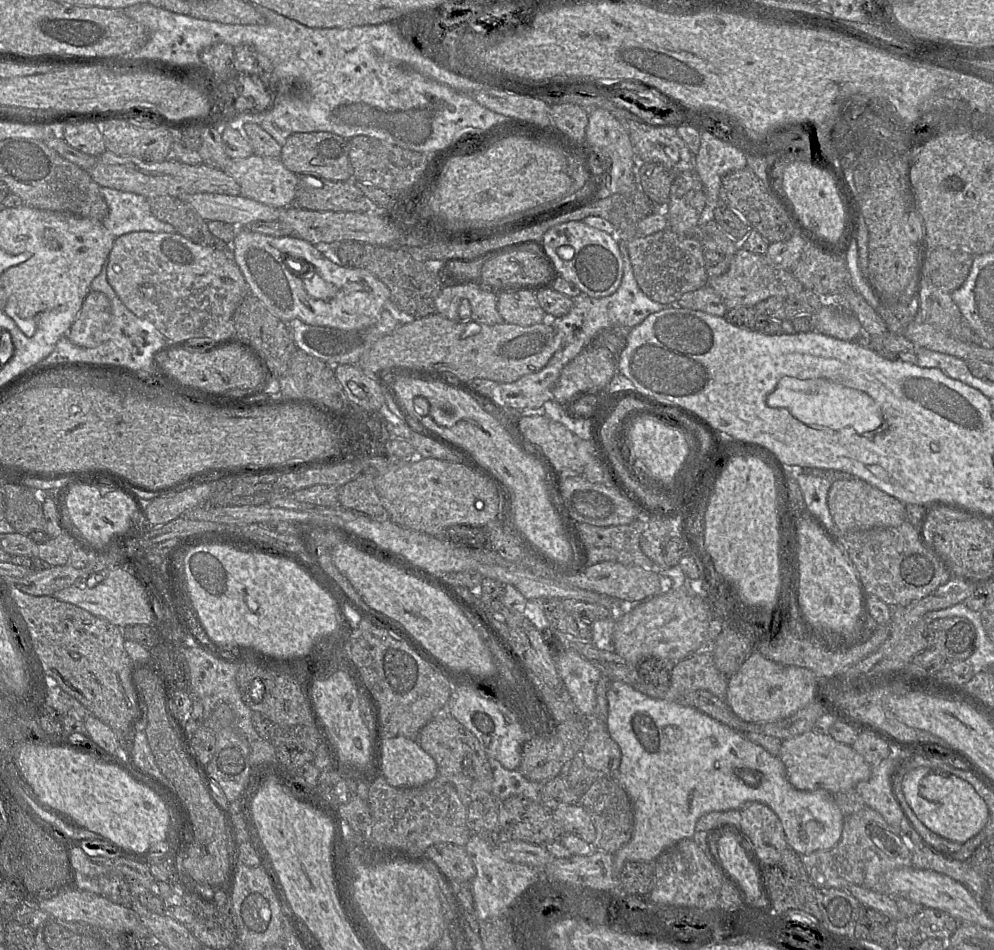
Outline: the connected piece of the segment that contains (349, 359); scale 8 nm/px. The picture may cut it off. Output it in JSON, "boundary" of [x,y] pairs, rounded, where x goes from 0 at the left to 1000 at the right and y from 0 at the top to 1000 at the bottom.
{"boundary":[[[393,323],[385,326],[378,340],[368,346],[342,347],[328,343],[316,343],[301,336],[289,339],[294,357],[299,365],[332,385],[344,383],[359,384],[364,373],[384,355],[394,351],[408,336],[399,331]]]}

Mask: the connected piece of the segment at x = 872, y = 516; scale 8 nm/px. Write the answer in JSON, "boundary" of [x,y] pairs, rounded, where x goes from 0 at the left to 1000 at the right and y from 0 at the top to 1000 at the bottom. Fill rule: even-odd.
{"boundary":[[[867,504],[837,507],[832,528],[840,556],[845,560],[902,555],[911,547],[909,529]]]}

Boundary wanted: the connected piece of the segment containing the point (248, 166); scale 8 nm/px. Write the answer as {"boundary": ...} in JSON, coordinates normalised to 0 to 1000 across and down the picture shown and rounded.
{"boundary":[[[253,163],[248,166],[232,167],[225,181],[236,188],[242,197],[242,205],[264,215],[285,220],[296,215],[300,184],[290,179],[282,166]]]}

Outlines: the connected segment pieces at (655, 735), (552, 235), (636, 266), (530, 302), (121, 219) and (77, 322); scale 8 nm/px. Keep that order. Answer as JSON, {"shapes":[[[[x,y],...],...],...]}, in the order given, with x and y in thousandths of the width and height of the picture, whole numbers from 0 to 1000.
{"shapes":[[[[616,717],[616,719],[612,725],[612,728],[611,728],[611,737],[612,737],[612,751],[611,751],[611,756],[610,756],[610,768],[613,772],[613,774],[615,775],[615,777],[621,782],[621,784],[623,785],[623,787],[625,789],[625,802],[624,802],[623,808],[621,809],[620,821],[625,825],[625,827],[628,829],[628,832],[630,833],[630,835],[633,838],[633,841],[634,841],[635,846],[636,846],[637,860],[638,860],[638,873],[637,873],[637,878],[636,878],[634,885],[632,887],[630,887],[627,892],[625,892],[623,895],[621,895],[620,898],[617,899],[619,906],[620,906],[620,909],[621,909],[621,918],[623,921],[623,936],[624,936],[624,918],[625,918],[625,916],[626,916],[626,914],[630,907],[658,907],[658,905],[660,905],[670,894],[674,893],[676,889],[678,889],[678,888],[680,888],[683,885],[688,884],[688,883],[696,883],[696,881],[699,877],[700,865],[707,858],[714,856],[714,855],[719,855],[719,854],[731,854],[731,853],[736,853],[736,852],[745,852],[746,849],[749,848],[751,845],[765,844],[765,845],[772,847],[773,849],[775,849],[780,855],[780,857],[783,859],[783,861],[785,862],[785,864],[787,866],[790,881],[791,881],[791,884],[792,884],[794,892],[796,892],[800,897],[802,897],[806,901],[816,899],[816,898],[821,897],[821,896],[835,895],[839,891],[841,891],[843,888],[843,886],[845,885],[846,880],[847,880],[848,869],[850,866],[850,860],[849,860],[848,856],[846,855],[845,851],[843,849],[842,845],[840,844],[840,836],[836,836],[835,834],[833,834],[831,832],[806,833],[806,832],[801,831],[793,822],[792,817],[791,817],[790,805],[785,800],[784,796],[779,796],[779,795],[775,794],[773,791],[771,791],[765,784],[762,784],[762,783],[754,780],[745,772],[739,769],[738,767],[732,765],[731,763],[726,762],[725,760],[717,757],[716,755],[703,748],[700,745],[694,744],[694,743],[689,742],[689,741],[684,741],[684,739],[671,738],[671,737],[666,737],[666,736],[657,736],[657,735],[652,734],[652,733],[644,729],[643,727],[639,726],[636,723],[636,721],[632,721],[632,720],[627,719],[625,717]]],[[[572,233],[551,241],[544,254],[562,291],[578,299],[586,308],[596,314],[606,314],[623,303],[627,291],[627,274],[624,254],[619,247],[592,238],[588,233]]],[[[672,239],[649,249],[638,249],[631,264],[645,306],[664,320],[680,320],[684,313],[713,299],[706,261],[699,249],[681,246]]],[[[527,305],[501,312],[500,327],[507,340],[523,343],[542,341],[550,336],[539,315],[539,308]]],[[[101,197],[101,203],[109,217],[109,226],[103,233],[103,235],[116,251],[132,244],[177,244],[177,241],[174,237],[159,232],[153,225],[147,207],[132,202],[119,201],[108,197]]],[[[91,306],[66,354],[75,363],[94,366],[106,358],[106,344],[111,338],[112,320],[102,307]]]]}

